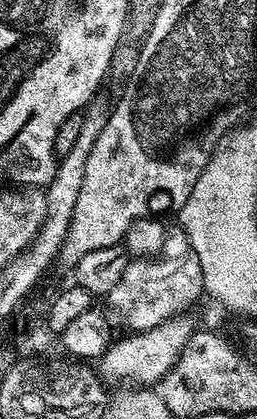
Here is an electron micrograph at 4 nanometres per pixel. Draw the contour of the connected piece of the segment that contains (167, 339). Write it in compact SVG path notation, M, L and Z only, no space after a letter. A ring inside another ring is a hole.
M190 313L175 314L169 320L157 324L157 328L149 328L138 332L128 333L128 338L112 341L103 357L98 359L98 373L102 381L132 382L135 388L151 388L163 381L163 377L179 365L179 357L189 344L189 340L195 335L196 323L191 323ZM152 385L152 386L151 386Z

